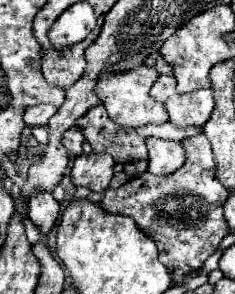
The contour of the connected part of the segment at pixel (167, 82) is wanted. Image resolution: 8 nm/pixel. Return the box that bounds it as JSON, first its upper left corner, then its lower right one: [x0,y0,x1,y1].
[150,76,214,128]

